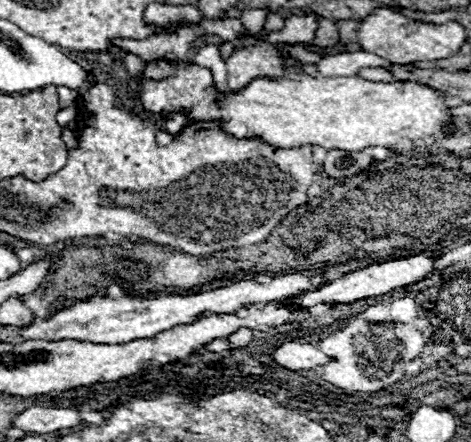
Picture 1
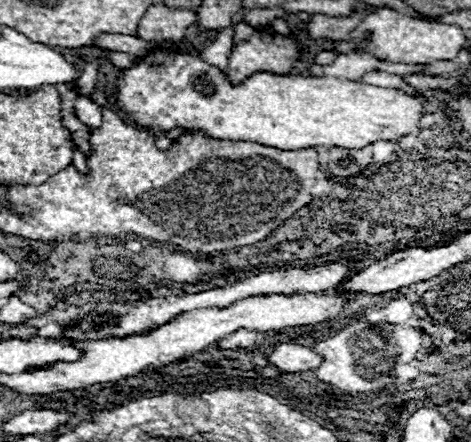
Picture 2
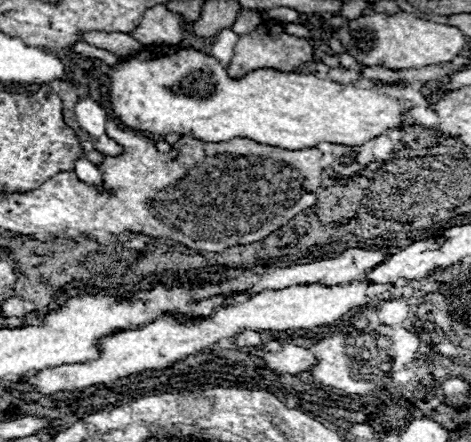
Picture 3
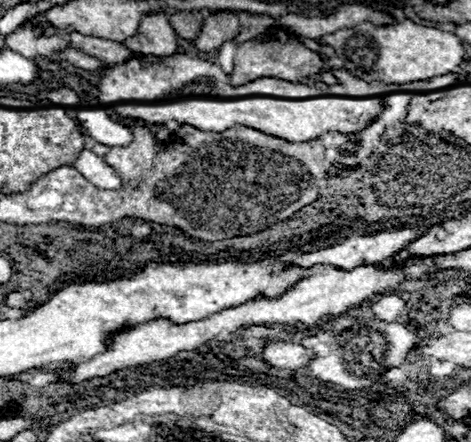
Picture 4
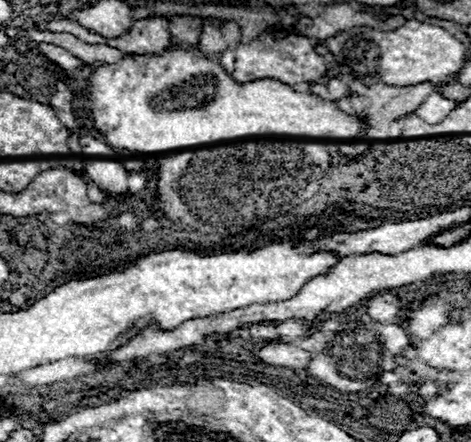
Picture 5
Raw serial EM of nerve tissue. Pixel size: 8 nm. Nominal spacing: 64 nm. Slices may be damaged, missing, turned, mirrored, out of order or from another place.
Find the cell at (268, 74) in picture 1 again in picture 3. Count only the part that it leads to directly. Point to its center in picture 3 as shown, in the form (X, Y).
(269, 47)

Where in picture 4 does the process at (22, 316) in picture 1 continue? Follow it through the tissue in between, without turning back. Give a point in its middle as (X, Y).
(14, 300)

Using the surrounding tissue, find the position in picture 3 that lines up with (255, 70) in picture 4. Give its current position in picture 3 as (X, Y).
(255, 59)

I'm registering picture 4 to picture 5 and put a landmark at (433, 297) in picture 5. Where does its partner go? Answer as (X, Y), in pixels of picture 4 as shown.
(433, 298)

